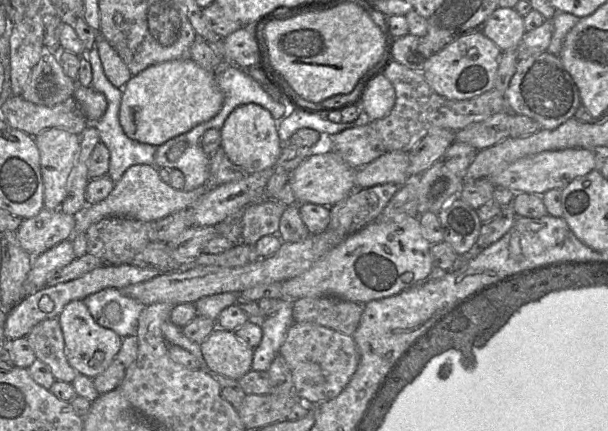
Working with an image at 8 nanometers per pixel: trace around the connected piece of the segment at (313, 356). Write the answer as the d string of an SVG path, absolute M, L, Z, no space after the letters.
M313 322L293 323L280 354L286 360L293 377L293 391L309 406L315 406L338 396L350 381L359 363L358 347L351 335L346 335Z

